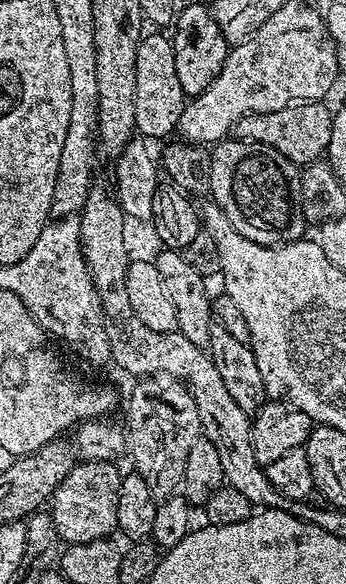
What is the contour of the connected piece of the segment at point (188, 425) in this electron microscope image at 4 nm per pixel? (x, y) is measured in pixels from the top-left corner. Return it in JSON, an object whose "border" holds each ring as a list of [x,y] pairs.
{"border":[[[146,377],[134,387],[130,395],[130,404],[126,407],[125,430],[128,432],[128,455],[134,458],[133,470],[152,489],[155,499],[161,501],[167,495],[173,495],[182,486],[184,469],[188,466],[188,452],[198,439],[203,438],[200,413],[196,409],[194,394],[185,383],[169,377]]]}

